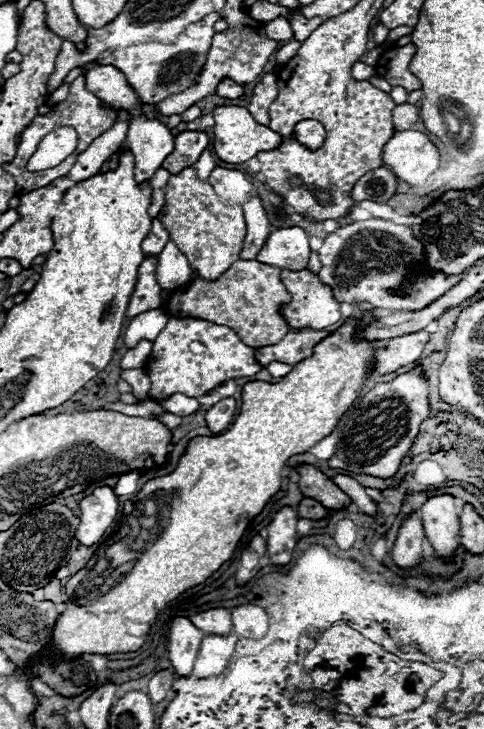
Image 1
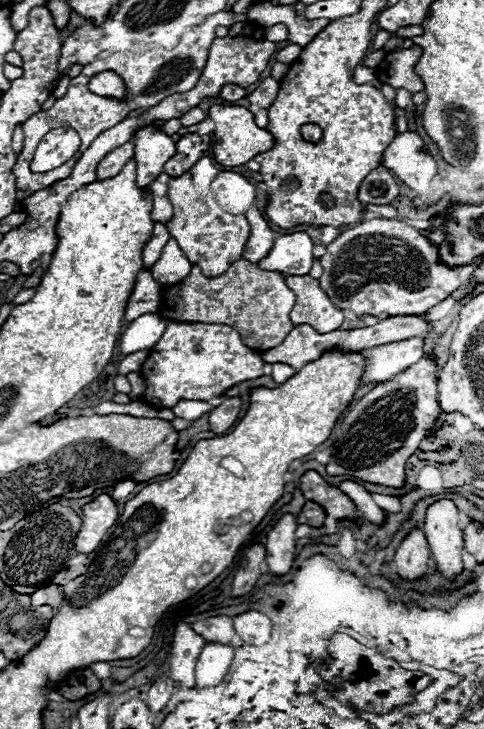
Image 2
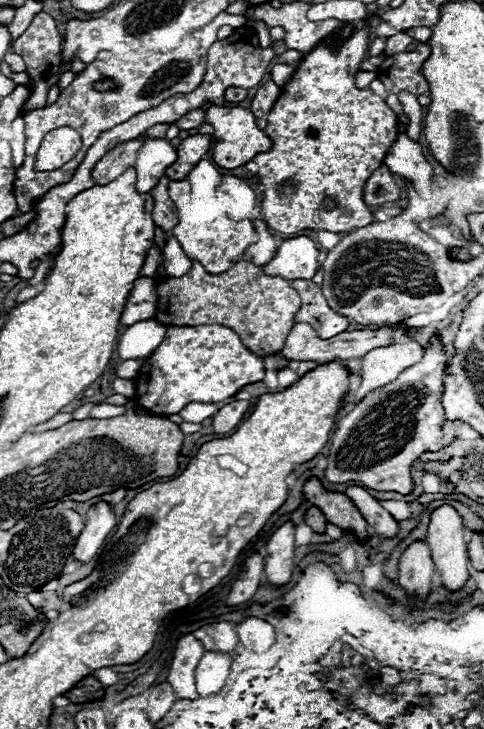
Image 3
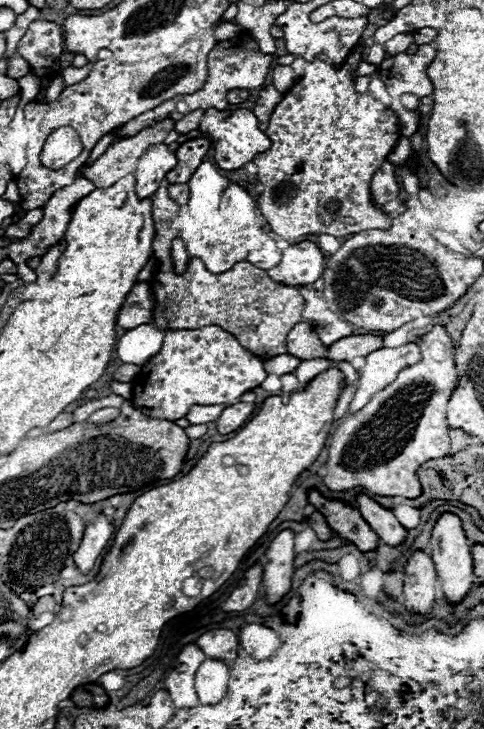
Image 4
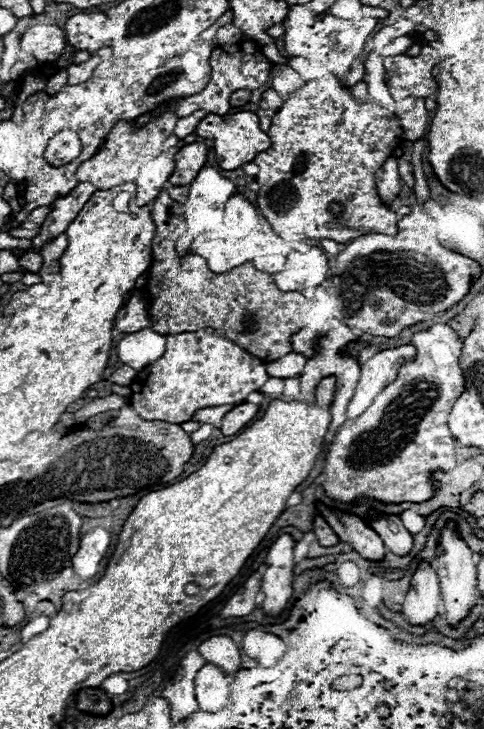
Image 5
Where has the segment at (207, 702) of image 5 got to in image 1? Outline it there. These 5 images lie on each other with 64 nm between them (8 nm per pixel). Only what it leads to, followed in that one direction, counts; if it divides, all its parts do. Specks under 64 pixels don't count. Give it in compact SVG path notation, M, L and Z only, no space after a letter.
M230 632L228 636L218 634L204 634L204 640L200 644L200 652L194 662L194 674L196 676L212 676L222 674L228 666L228 660L234 652L234 646L238 642L236 632Z

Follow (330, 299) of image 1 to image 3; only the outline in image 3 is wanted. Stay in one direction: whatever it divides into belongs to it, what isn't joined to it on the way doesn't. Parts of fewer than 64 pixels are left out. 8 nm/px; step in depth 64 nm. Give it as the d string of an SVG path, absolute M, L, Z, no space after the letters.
M292 280L290 286L300 294L302 300L300 310L294 316L296 322L308 322L320 338L330 338L346 330L348 318L340 316L328 306L318 284L312 280Z

